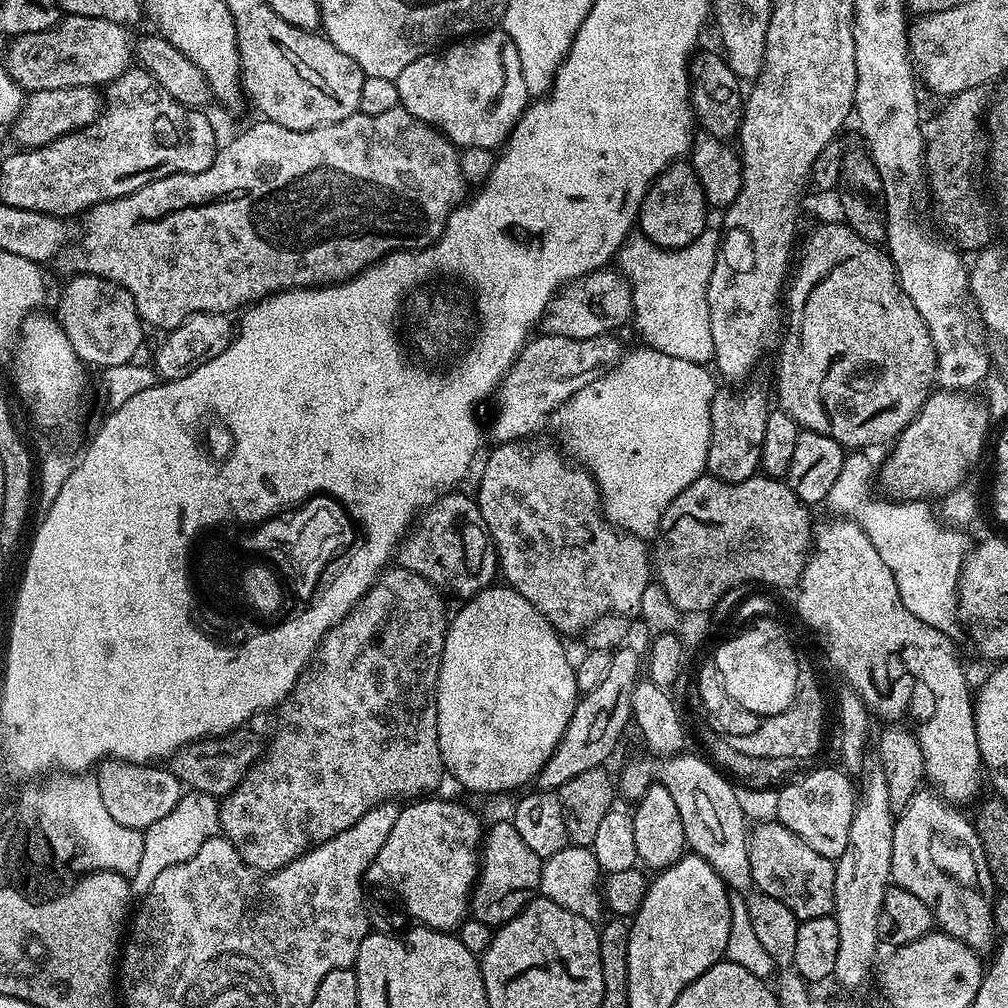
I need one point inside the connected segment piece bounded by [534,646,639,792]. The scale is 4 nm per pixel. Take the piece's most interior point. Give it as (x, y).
(595, 729)

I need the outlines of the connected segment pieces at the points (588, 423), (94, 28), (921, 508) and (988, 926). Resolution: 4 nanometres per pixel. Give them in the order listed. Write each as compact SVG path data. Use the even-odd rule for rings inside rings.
M647 346L639 347L633 352L625 351L619 362L606 375L590 382L590 386L578 390L578 394L574 394L563 406L557 408L550 417L550 424L556 427L556 432L560 435L559 443L562 445L563 451L573 461L579 462L587 468L596 480L596 485L600 488L600 503L604 506L604 514L608 521L616 525L620 531L629 532L631 536L652 538L659 532L662 514L666 514L670 502L674 502L674 498L678 498L678 494L682 494L682 490L686 490L686 486L690 486L690 482L705 475L708 467L708 443L712 429L712 400L716 397L718 385L712 381L713 373L711 371L708 373L709 369L705 365L686 362L682 358L670 358L670 354L662 354Z
M65 15L59 24L50 30L42 30L38 34L26 34L15 37L8 48L8 57L2 62L12 75L12 80L18 82L21 88L29 93L42 90L58 90L66 86L107 86L112 81L128 71L134 60L134 40L128 37L129 29L123 24L115 24L106 18L90 18L89 16Z
M852 450L845 455L838 478L834 486L830 486L826 508L832 514L847 514L860 525L870 542L874 542L878 554L882 554L882 562L886 562L890 574L894 574L894 582L898 582L898 594L906 610L910 610L914 618L922 618L926 626L948 634L958 624L960 572L968 559L970 543L963 531L939 519L936 521L928 513L929 505L925 501L871 496L868 493L868 471L872 464L864 456L867 455L860 450Z
M932 790L917 792L905 808L899 809L894 826L891 883L914 894L914 898L922 898L922 902L926 902L926 906L932 911L933 921L938 925L939 931L966 942L966 946L984 954L993 947L992 936L997 935L994 885L975 823L969 817L967 820L960 812L963 811L959 807L953 806Z

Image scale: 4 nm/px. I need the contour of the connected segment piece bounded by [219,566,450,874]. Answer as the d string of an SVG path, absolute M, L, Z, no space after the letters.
M392 566L381 572L375 584L359 602L350 610L350 614L341 624L329 630L324 640L316 649L312 663L304 669L300 681L294 686L287 700L279 705L276 733L272 741L267 741L266 755L257 760L239 786L219 801L221 833L238 850L240 857L257 872L277 872L299 856L305 856L311 848L317 848L322 842L334 838L342 830L354 826L362 814L366 814L374 806L395 801L396 796L404 798L424 798L446 780L446 769L442 762L442 754L438 750L438 710L436 709L436 687L442 662L444 636L450 623L449 613L444 613L444 600L441 589L432 585L426 578L414 574L409 568Z

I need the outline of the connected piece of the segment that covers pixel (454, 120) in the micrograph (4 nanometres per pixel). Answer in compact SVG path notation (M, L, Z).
M485 30L449 43L443 50L429 52L427 56L410 62L395 82L399 107L414 114L414 118L431 124L436 131L443 132L461 149L499 149L511 136L512 128L530 103L526 78L522 78L522 62L518 62L518 46L514 46L508 33L503 30Z

